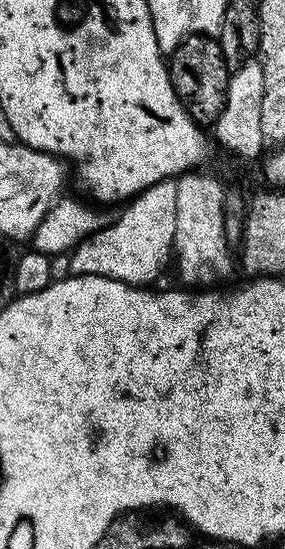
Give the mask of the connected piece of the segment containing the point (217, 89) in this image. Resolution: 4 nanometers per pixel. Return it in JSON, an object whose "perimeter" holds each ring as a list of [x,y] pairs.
{"perimeter":[[[186,36],[169,56],[173,90],[185,110],[200,126],[214,125],[227,97],[229,65],[215,36]]]}

